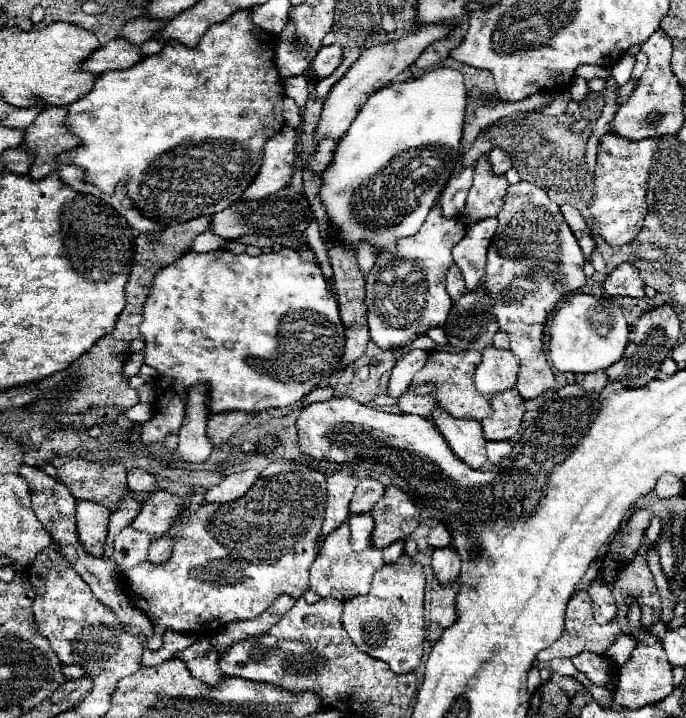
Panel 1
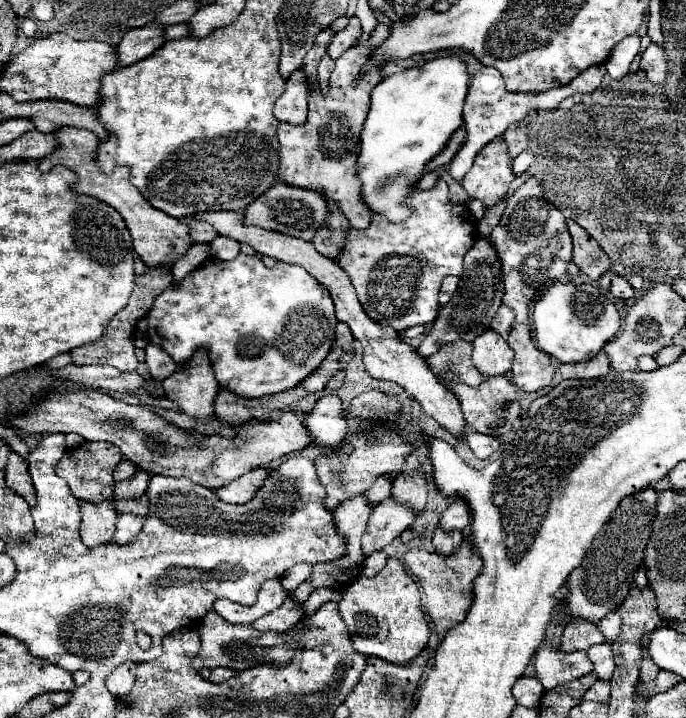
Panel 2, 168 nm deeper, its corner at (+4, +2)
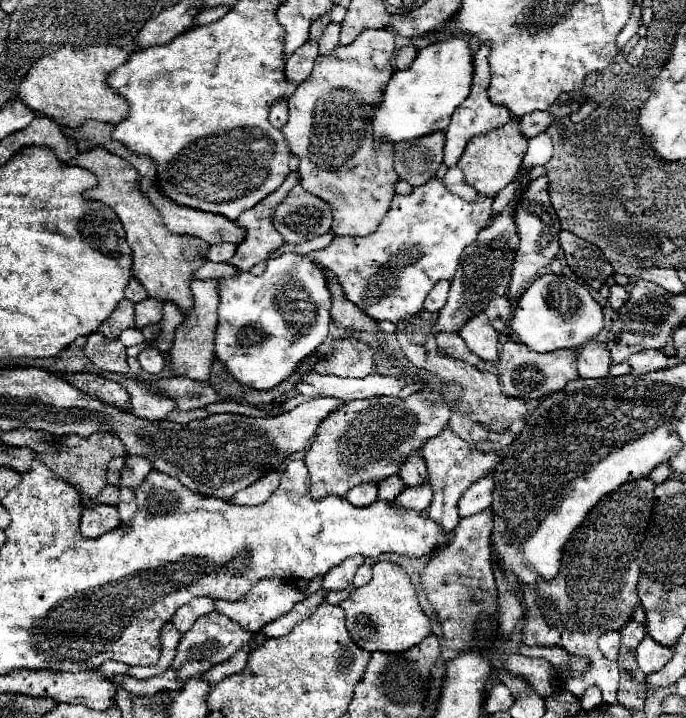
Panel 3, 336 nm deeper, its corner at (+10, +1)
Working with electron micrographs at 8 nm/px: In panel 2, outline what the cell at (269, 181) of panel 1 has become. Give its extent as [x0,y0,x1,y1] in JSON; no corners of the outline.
[278,24,390,230]

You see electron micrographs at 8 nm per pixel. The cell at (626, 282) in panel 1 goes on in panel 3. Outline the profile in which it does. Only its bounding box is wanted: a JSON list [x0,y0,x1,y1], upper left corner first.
[608,285,628,311]

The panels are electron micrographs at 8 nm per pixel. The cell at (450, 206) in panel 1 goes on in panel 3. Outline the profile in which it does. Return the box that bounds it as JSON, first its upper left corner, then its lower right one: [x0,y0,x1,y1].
[444,43,512,167]

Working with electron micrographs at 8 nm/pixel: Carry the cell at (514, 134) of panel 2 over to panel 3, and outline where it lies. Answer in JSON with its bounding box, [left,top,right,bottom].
[520,111,554,139]

